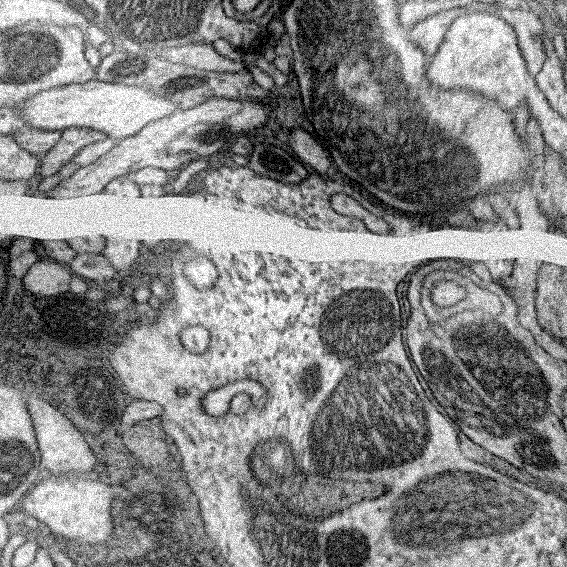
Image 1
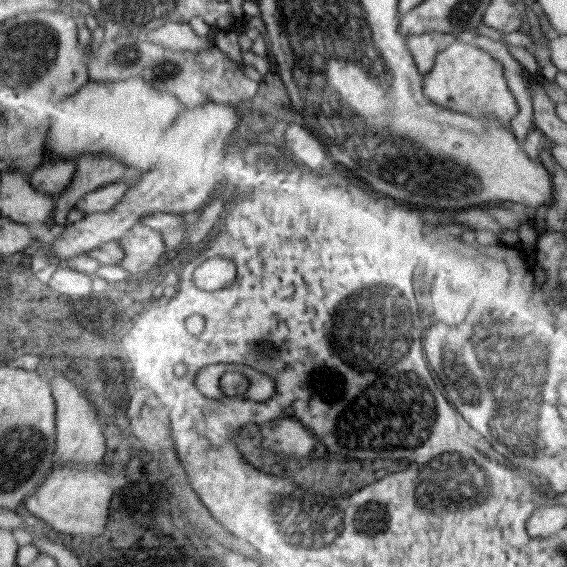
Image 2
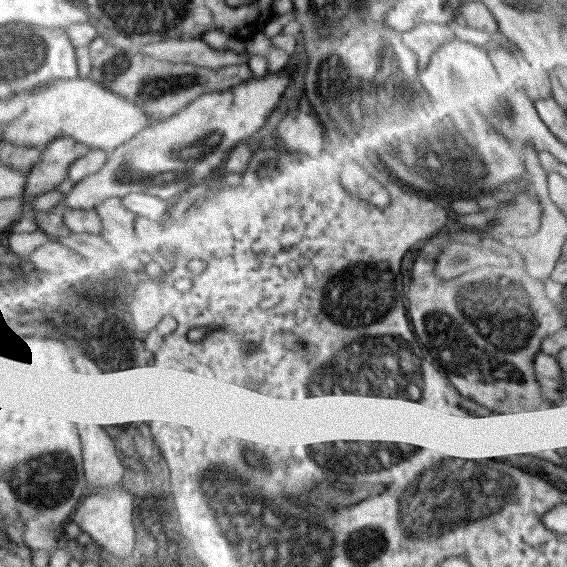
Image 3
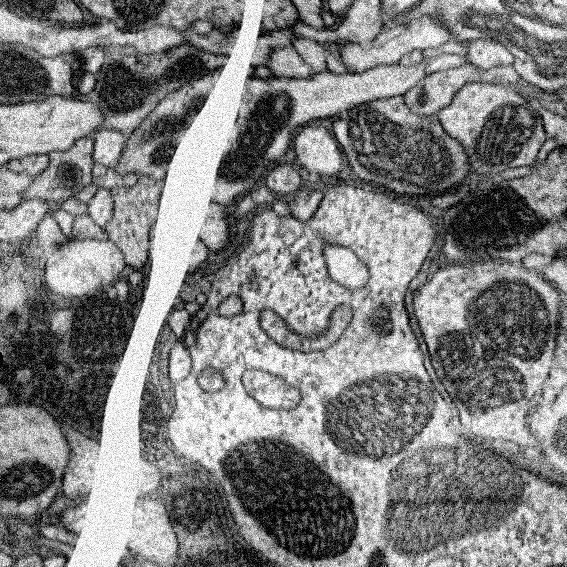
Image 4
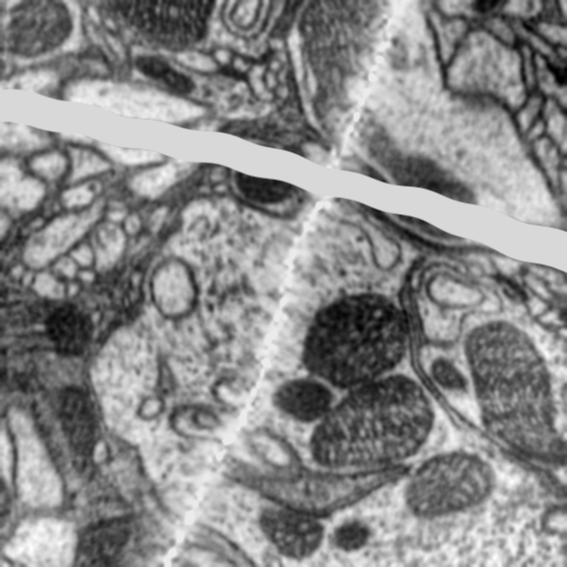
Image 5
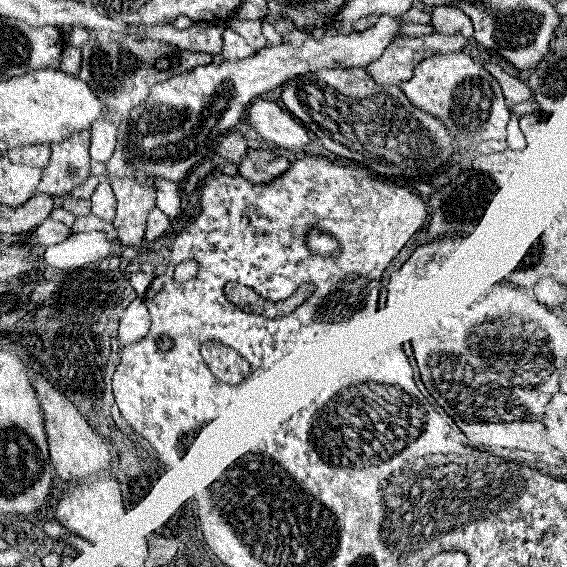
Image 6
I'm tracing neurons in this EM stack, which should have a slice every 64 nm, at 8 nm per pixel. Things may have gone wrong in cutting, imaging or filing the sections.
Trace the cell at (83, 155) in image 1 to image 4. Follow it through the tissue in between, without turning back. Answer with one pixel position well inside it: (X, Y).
(109, 147)

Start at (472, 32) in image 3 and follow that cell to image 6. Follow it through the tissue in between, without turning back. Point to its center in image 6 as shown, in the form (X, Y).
(413, 31)

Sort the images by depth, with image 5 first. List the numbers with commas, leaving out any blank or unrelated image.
5, 2, 1, 3, 6, 4

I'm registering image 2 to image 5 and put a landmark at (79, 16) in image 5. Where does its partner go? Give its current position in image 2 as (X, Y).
(69, 31)

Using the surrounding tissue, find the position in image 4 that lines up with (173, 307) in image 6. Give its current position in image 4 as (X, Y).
(213, 346)

